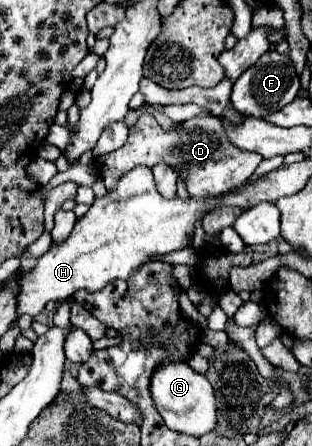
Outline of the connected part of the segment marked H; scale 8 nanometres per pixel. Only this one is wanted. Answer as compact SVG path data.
M140 166L130 170L118 182L114 192L94 200L86 216L76 222L66 242L52 246L42 258L38 258L34 270L24 272L18 278L18 314L38 316L52 300L64 302L80 288L90 292L102 290L112 280L128 278L142 264L150 262L154 254L168 254L188 246L188 236L204 214L206 202L196 202L194 198L188 198L186 202L180 198L162 198L156 190L150 168Z

